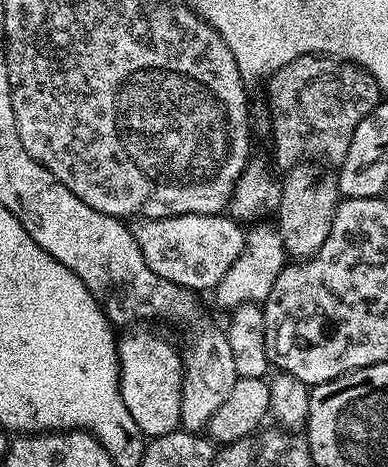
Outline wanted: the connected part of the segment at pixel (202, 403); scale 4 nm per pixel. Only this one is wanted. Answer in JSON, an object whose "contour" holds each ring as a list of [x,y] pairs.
{"contour":[[[221,327],[199,332],[190,341],[189,352],[184,352],[183,362],[185,380],[181,390],[181,427],[187,431],[201,433],[208,428],[215,411],[227,401],[238,379],[234,354],[231,353],[226,332]]]}

